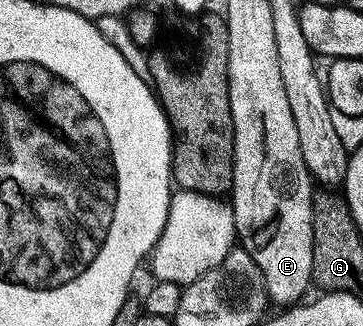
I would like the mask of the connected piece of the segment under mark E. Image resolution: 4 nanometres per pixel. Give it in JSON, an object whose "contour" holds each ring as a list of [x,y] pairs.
{"contour":[[[275,24],[228,26],[228,50],[229,93],[232,121],[235,122],[235,174],[231,207],[238,241],[259,266],[270,303],[276,307],[290,308],[298,305],[305,298],[303,296],[307,290],[313,286],[315,181],[303,159],[299,130],[296,129],[283,74],[280,73]]]}

